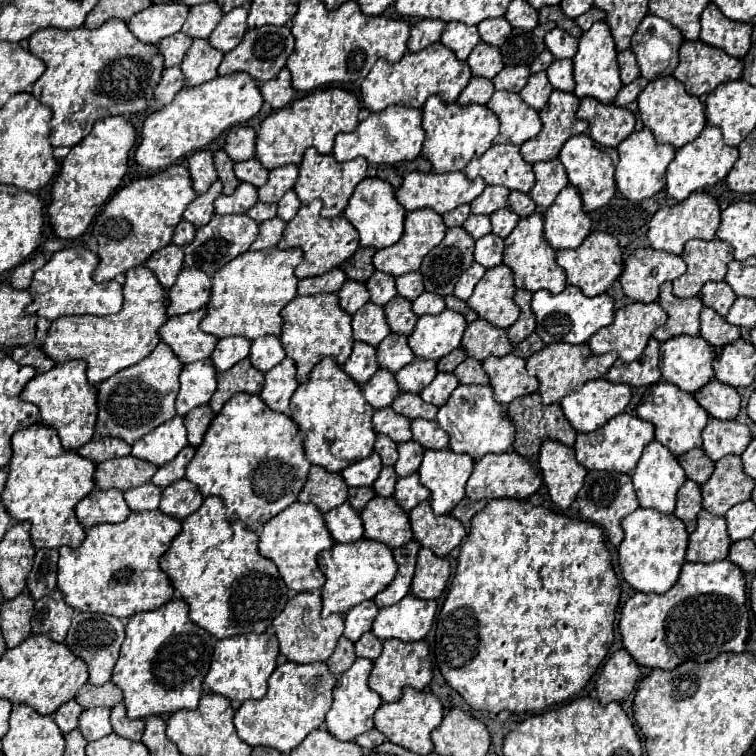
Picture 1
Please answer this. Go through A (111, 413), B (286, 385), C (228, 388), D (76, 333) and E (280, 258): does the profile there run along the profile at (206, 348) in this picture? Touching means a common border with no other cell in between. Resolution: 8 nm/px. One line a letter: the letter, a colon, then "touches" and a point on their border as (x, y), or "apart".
A: touches (173, 352)
B: apart
C: apart
D: touches (159, 329)
E: touches (203, 329)

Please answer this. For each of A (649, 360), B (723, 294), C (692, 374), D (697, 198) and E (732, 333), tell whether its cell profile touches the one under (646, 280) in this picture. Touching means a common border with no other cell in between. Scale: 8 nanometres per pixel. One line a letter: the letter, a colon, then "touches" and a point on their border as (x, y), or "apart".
A: apart
B: apart
C: apart
D: touches (664, 251)
E: apart

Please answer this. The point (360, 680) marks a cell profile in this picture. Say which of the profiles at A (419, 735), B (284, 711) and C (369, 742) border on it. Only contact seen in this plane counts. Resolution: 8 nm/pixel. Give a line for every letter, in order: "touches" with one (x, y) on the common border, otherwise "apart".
A: touches (373, 715)
B: touches (333, 700)
C: touches (363, 732)

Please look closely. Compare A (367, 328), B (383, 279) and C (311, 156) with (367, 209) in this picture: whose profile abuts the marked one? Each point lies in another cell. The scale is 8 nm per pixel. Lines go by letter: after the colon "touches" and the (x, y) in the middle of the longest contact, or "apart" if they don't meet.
A: apart
B: apart
C: touches (351, 194)

